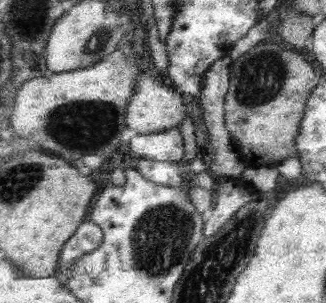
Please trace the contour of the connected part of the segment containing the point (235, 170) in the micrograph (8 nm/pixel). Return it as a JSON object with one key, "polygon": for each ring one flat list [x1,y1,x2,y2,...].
{"polygon":[[230,56,221,58,211,66,210,70,204,75,203,90,200,94,200,108,204,114,207,132,209,134,209,144,212,149,213,161,210,166,210,172,214,176,224,176,224,179,240,178,246,168,242,157,235,148,231,132,226,124,226,95,229,91,229,82,231,77,231,66,233,59]]}

